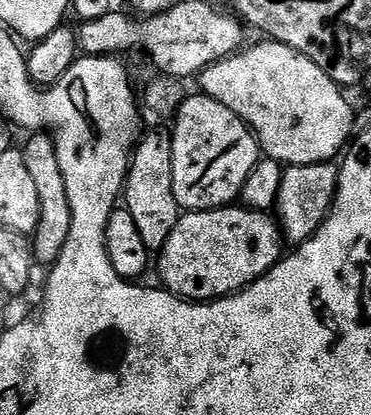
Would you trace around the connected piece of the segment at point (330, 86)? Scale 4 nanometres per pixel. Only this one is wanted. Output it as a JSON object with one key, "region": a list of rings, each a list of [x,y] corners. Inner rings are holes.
{"region":[[[262,40],[259,46],[254,46],[251,50],[249,48],[243,48],[237,54],[232,54],[228,58],[222,58],[216,64],[212,64],[208,69],[202,71],[200,81],[202,81],[202,86],[200,86],[201,93],[207,94],[212,100],[220,100],[220,104],[224,104],[224,108],[232,108],[232,112],[236,112],[236,116],[244,119],[246,125],[253,130],[254,137],[258,140],[261,153],[274,162],[281,162],[283,167],[303,166],[304,164],[316,164],[317,162],[333,163],[347,149],[348,143],[351,141],[355,111],[353,109],[350,110],[349,100],[342,95],[345,94],[343,87],[337,86],[320,67],[312,64],[312,60],[308,60],[300,52],[296,52],[279,42]]]}

